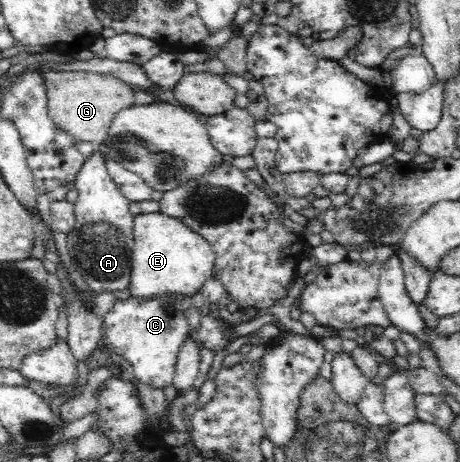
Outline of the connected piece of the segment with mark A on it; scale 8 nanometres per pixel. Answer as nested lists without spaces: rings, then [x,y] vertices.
[[[98,149],[84,160],[75,178],[78,197],[74,205],[76,226],[67,234],[71,264],[93,292],[110,292],[129,288],[131,280],[131,254],[133,249],[133,218],[128,211],[131,203],[120,192],[108,174],[106,154]]]

